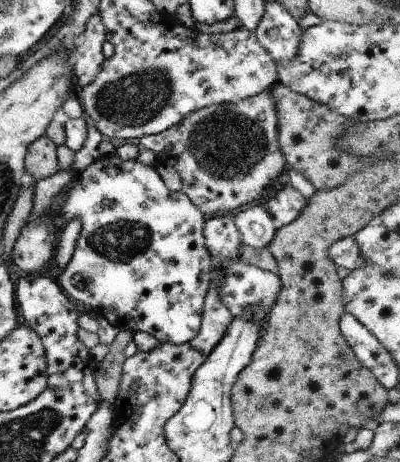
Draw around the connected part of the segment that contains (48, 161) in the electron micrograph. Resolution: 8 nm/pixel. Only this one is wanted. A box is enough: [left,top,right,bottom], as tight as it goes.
[23,135,59,181]

